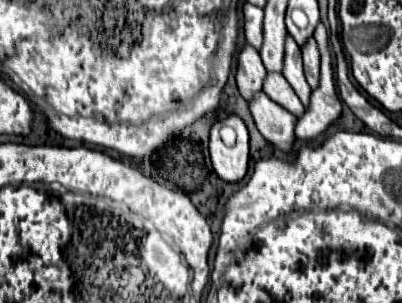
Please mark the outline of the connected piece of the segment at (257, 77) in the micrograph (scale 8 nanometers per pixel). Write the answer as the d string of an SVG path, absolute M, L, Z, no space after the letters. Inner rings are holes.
M244 45L238 53L236 85L246 101L252 99L252 93L262 89L264 77L266 77L266 69L262 65L260 53L256 49L250 49L250 45Z

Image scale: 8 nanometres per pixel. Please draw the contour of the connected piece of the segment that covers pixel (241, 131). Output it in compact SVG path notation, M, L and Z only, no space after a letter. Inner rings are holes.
M230 113L216 121L210 129L210 159L216 175L228 183L240 181L248 169L248 129L244 121ZM220 125L230 125L236 131L234 147L228 147L220 137Z

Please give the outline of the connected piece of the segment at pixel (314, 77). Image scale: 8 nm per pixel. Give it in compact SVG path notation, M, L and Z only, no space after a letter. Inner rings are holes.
M310 37L306 45L302 45L302 59L304 59L304 75L308 85L314 89L318 87L318 71L320 71L320 53L316 41Z

